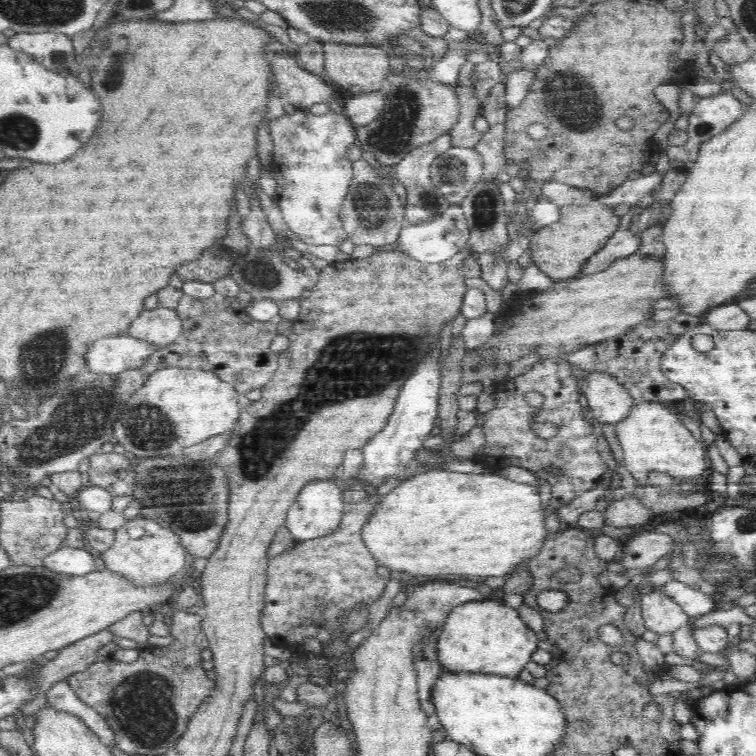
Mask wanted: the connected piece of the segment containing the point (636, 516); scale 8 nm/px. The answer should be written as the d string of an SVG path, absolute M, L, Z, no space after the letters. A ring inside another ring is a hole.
M627 495L620 500L613 501L602 513L604 524L616 528L636 527L648 525L648 520L654 513L640 499Z

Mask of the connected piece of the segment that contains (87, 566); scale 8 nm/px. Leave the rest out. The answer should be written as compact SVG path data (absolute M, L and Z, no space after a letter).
M66 545L60 546L52 554L48 554L43 560L43 567L52 572L60 574L69 574L70 576L82 576L88 572L94 572L94 552L88 552L86 549L76 549Z

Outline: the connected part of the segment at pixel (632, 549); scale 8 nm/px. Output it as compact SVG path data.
M646 530L629 538L622 554L616 560L626 569L651 568L662 556L674 548L674 539L665 533Z

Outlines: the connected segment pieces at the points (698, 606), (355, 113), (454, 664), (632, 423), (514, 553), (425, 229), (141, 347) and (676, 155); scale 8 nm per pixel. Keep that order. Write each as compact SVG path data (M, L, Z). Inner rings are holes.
M676 580L666 582L661 586L661 591L679 604L690 618L713 611L716 608L714 604L718 601L717 598L709 597L698 589L692 589L685 583Z
M385 91L364 92L364 94L344 95L342 103L344 115L356 127L374 122L385 105Z
M493 599L474 600L460 604L450 611L438 636L438 663L446 673L482 673L518 678L526 664L531 661L532 654L539 650L541 636L534 632L521 619L516 609L508 607L504 602Z
M636 403L630 414L616 424L617 438L624 453L623 463L637 484L648 483L650 471L668 473L681 480L698 478L709 466L706 444L694 439L690 430L682 424L674 405L665 403Z
M445 469L428 470L416 476L404 477L402 484L398 484L389 493L385 494L377 509L372 513L370 520L362 526L362 540L365 544L366 552L369 552L376 564L387 566L394 573L406 572L414 577L418 576L442 576L443 574L464 574L464 576L510 576L518 564L527 562L534 558L542 546L549 532L544 523L545 510L540 505L540 495L538 487L532 484L512 481L498 475L498 472L472 474L446 471Z
M451 205L446 212L430 221L414 225L405 224L399 233L397 250L400 253L422 262L424 265L444 262L452 258L458 252L467 248L470 231L466 225L463 209L460 205Z
M127 332L96 340L86 352L86 368L96 374L117 375L142 366L155 351L147 340L138 340Z
M729 89L716 96L700 97L689 114L686 142L674 150L665 150L668 159L695 162L700 145L706 139L724 132L743 112L744 104Z

